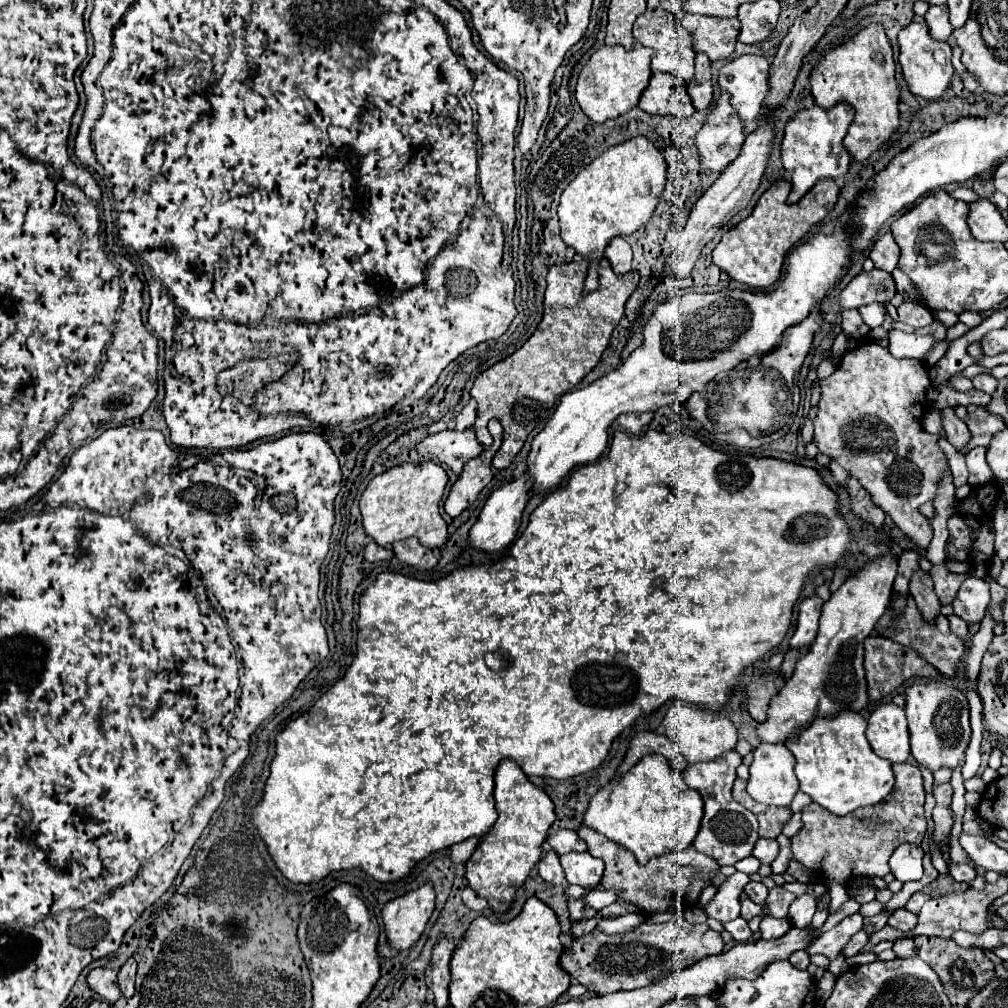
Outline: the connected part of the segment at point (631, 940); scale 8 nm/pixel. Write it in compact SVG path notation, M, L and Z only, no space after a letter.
M676 918L664 924L644 922L638 926L638 932L630 932L630 936L602 936L596 928L592 934L574 938L572 948L562 954L562 968L588 990L610 994L650 986L706 956L722 952L724 942L720 932L710 930L708 924L690 924L684 918Z

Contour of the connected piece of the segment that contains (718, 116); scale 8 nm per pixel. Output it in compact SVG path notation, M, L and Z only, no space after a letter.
M724 92L714 110L708 114L702 130L696 136L702 166L712 172L722 172L738 156L744 144L744 124Z

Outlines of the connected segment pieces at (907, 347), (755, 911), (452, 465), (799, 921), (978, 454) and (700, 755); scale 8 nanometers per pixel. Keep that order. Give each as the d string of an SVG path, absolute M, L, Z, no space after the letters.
M892 330L890 332L890 354L894 358L918 358L924 360L934 346L938 346L940 342L948 342L934 338L932 334L926 336L918 336L918 334L910 334L910 332L902 332L902 330Z
M744 892L740 894L740 904L742 904L742 918L744 918L744 920L750 920L750 918L754 918L754 916L766 914L766 910L764 910L762 906L754 904Z
M444 430L430 434L418 442L416 452L432 462L448 466L454 474L462 472L462 466L482 452L482 444L476 440L474 430Z
M804 894L790 904L788 918L794 928L808 928L812 924L814 912L816 912L816 898L810 894Z
M986 446L972 448L966 454L966 464L968 464L968 472L970 472L970 478L968 478L970 486L982 486L982 484L994 480L994 474L990 472L988 462L986 462Z
M682 702L672 704L662 724L665 728L665 735L670 736L670 740L680 748L680 752L688 764L712 762L720 754L732 750L736 746L736 740L738 740L736 726L728 718L716 716L708 710L702 710L702 708L690 706L690 704L682 704Z

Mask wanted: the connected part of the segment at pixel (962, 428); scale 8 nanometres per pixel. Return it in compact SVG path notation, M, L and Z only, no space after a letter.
M944 408L944 410L942 410L942 420L944 420L946 440L948 440L956 450L964 450L966 444L970 442L968 426L966 426L960 418L956 418L954 408Z

